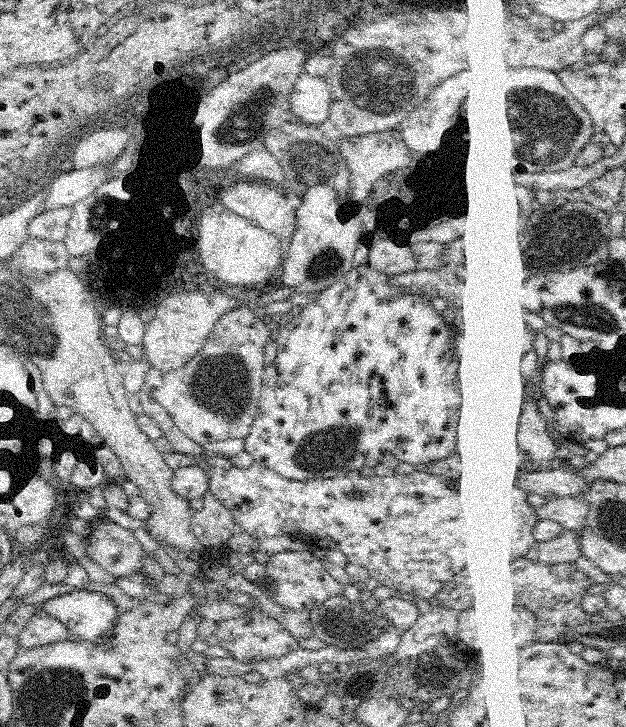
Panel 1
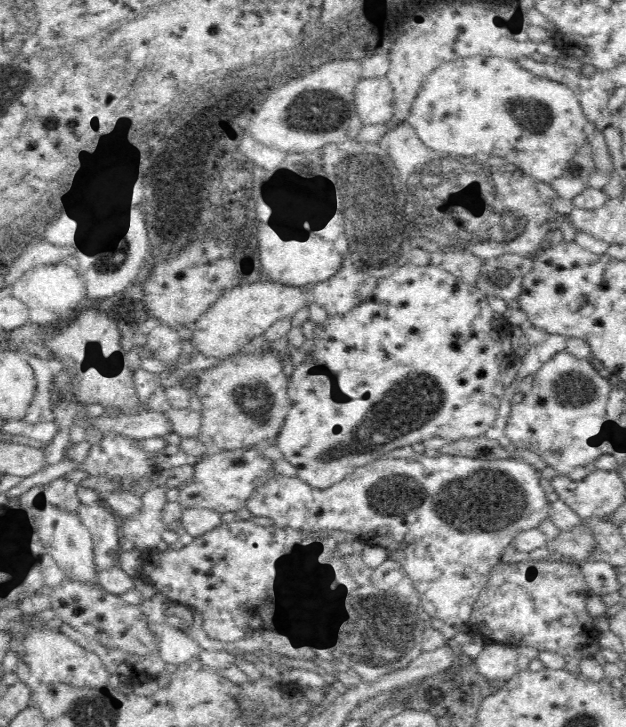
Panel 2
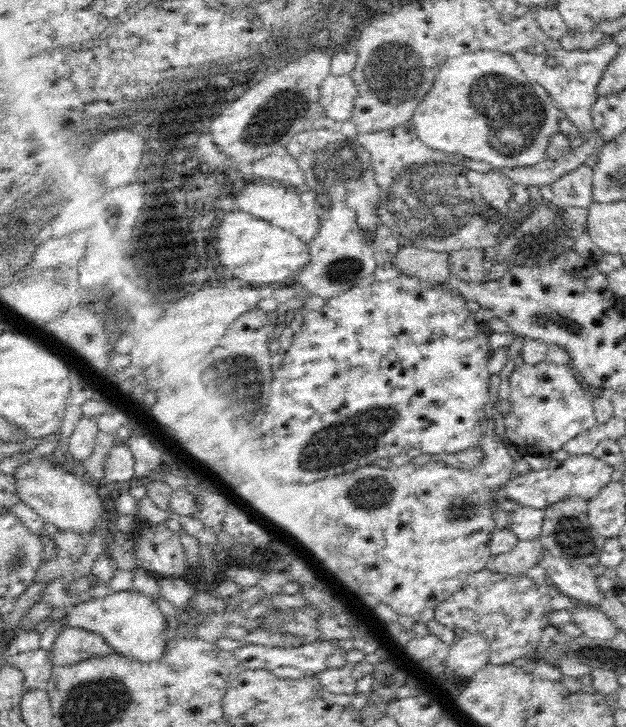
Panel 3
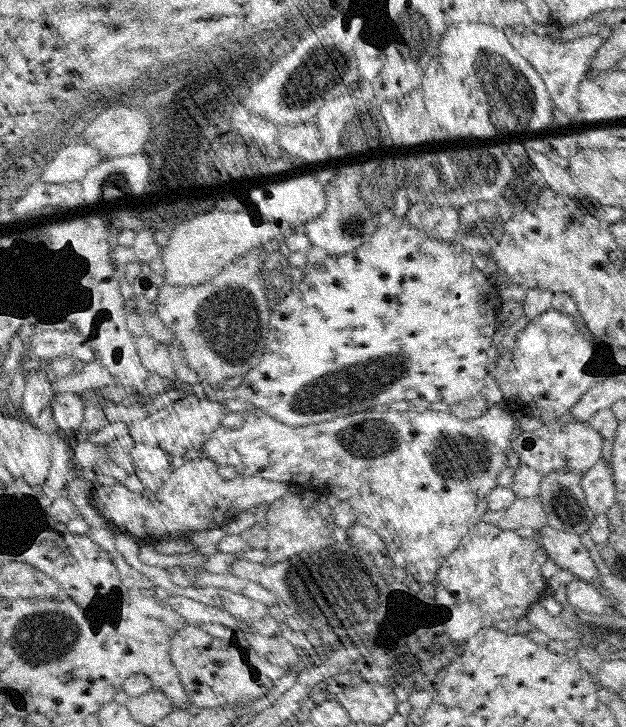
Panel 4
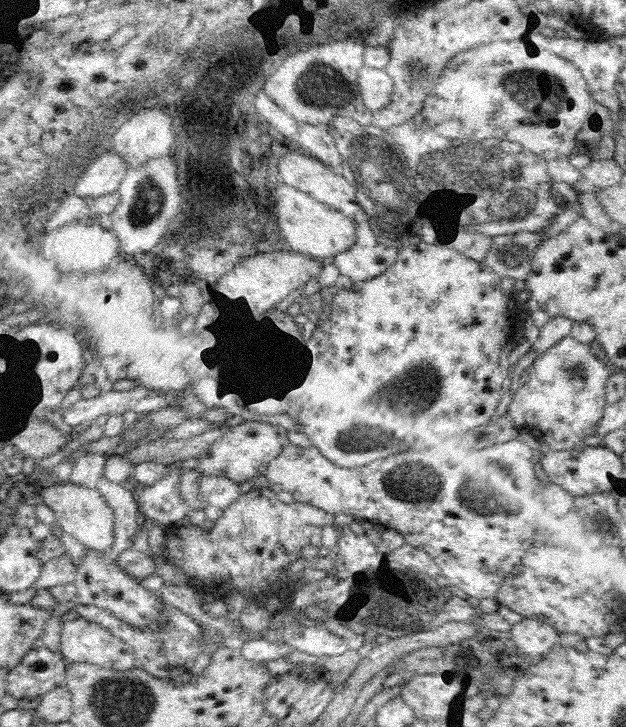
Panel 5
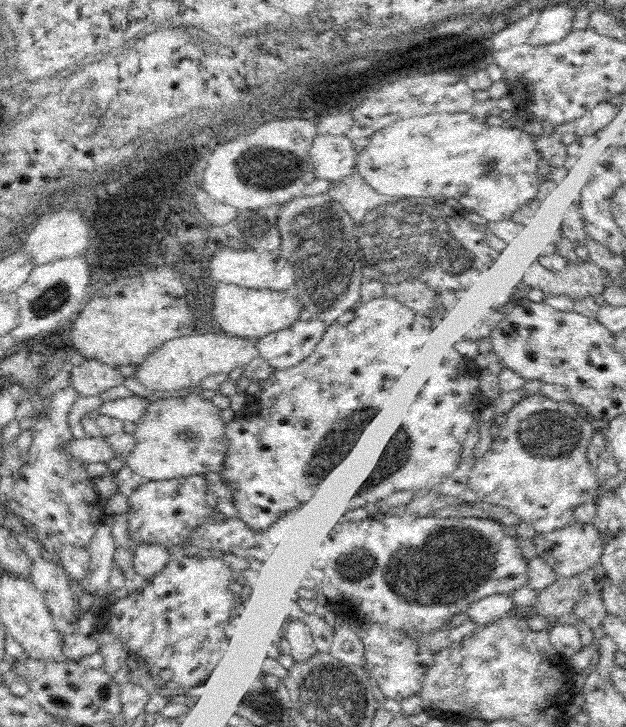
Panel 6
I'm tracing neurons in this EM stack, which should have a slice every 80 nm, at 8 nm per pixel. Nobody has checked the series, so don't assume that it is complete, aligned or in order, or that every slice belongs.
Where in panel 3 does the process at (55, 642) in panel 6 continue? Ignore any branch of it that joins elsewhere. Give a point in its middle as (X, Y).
(71, 505)

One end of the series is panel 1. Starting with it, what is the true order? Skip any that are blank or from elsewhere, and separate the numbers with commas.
1, 3, 4, 5, 2, 6

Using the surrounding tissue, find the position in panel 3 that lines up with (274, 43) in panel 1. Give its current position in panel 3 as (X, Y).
(291, 48)

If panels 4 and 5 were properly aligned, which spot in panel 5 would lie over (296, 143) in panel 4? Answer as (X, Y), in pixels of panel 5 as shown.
(306, 138)

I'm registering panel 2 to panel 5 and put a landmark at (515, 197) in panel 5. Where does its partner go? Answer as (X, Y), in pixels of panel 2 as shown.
(500, 218)

